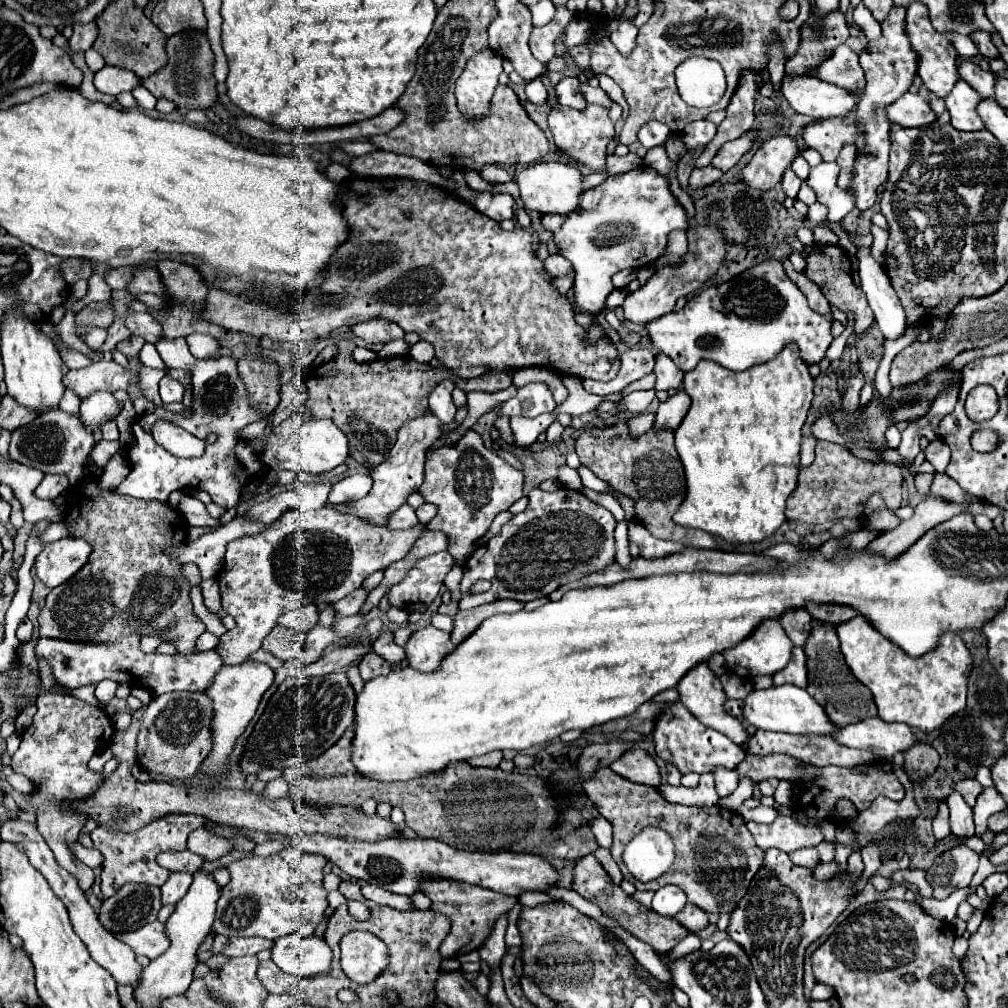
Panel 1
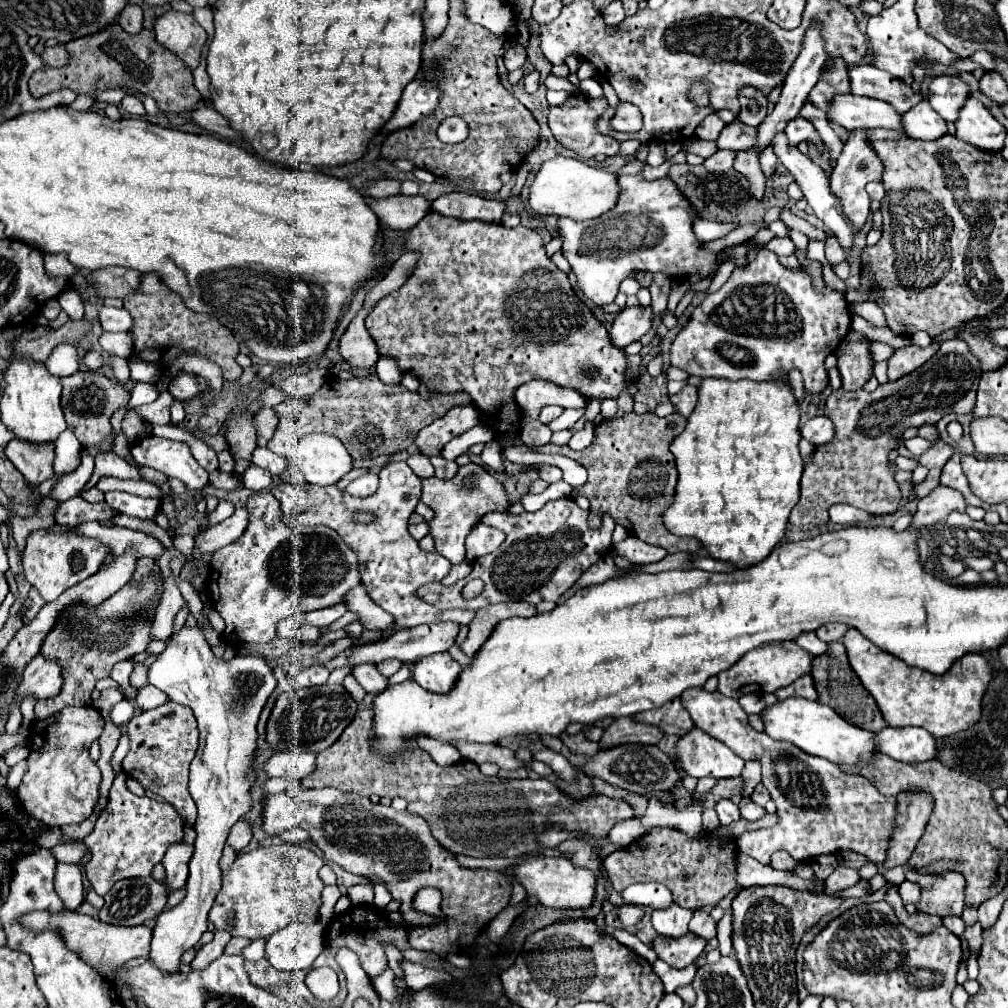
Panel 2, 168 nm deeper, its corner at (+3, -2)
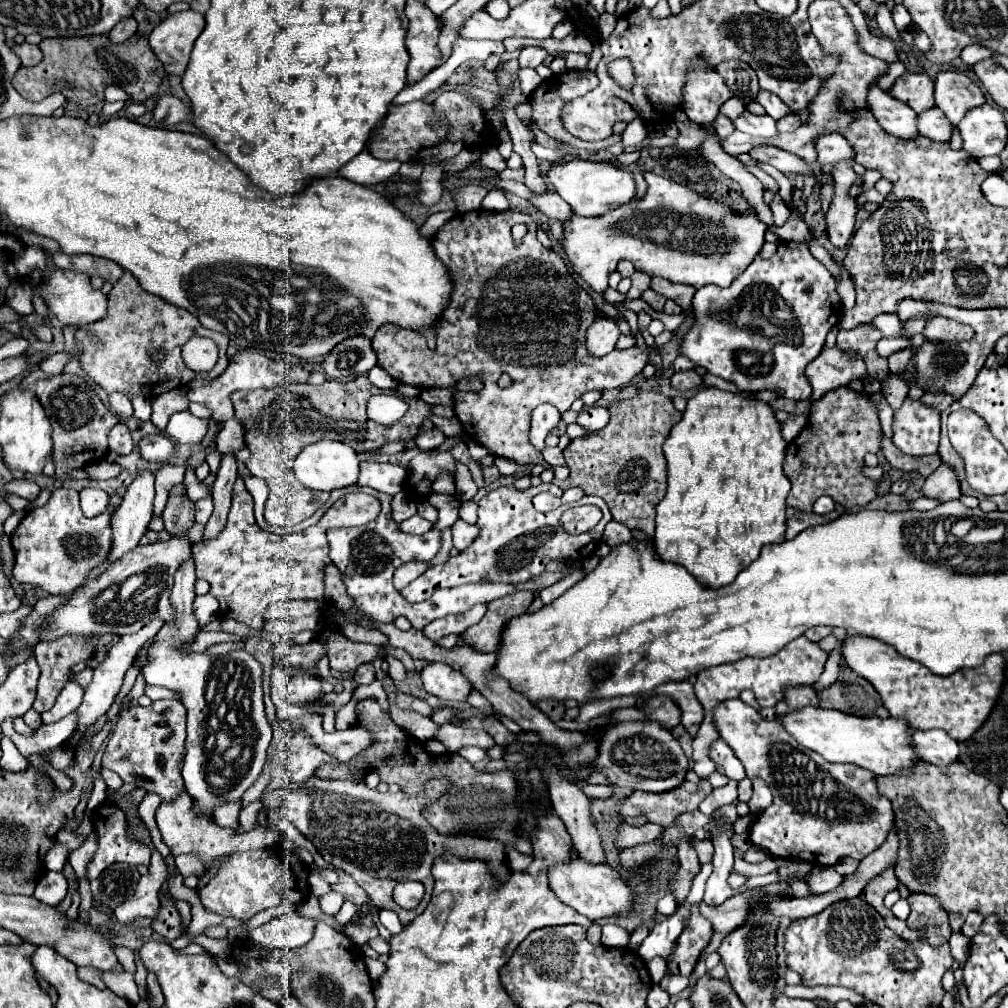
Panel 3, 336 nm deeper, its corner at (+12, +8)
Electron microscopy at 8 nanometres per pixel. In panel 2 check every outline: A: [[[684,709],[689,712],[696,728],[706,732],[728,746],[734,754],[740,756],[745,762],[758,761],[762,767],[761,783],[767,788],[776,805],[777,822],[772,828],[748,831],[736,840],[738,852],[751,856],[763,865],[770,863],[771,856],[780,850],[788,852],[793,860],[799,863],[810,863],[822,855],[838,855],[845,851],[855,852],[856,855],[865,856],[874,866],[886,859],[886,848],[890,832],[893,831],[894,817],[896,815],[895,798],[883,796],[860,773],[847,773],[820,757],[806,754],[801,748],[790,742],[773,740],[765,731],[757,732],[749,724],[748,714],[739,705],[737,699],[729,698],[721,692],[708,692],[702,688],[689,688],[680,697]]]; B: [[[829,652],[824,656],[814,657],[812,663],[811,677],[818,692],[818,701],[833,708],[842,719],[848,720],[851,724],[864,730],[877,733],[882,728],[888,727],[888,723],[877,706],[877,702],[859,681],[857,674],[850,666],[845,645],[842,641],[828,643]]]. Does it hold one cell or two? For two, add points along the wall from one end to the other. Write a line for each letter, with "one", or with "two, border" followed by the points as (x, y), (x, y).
A: one
B: one

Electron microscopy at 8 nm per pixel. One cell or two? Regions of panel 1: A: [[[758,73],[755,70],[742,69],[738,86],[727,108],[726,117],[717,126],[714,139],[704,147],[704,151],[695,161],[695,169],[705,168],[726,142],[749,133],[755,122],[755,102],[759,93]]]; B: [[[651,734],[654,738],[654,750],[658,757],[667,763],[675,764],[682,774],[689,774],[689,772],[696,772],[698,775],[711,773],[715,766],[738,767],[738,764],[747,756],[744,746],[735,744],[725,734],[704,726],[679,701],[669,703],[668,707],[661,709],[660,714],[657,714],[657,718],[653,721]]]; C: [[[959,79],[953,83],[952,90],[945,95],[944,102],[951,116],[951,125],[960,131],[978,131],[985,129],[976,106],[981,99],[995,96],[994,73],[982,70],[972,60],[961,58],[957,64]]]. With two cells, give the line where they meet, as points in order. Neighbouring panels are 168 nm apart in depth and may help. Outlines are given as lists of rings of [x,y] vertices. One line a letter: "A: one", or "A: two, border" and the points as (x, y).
A: one
B: one
C: two, border (959, 79), (963, 79), (981, 98)

